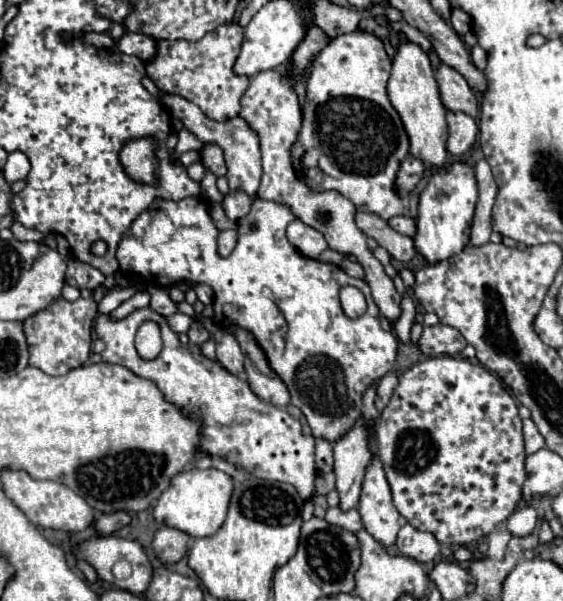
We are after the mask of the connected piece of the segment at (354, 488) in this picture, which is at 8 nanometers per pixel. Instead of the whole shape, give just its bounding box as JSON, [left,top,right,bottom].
[334,382,380,512]

